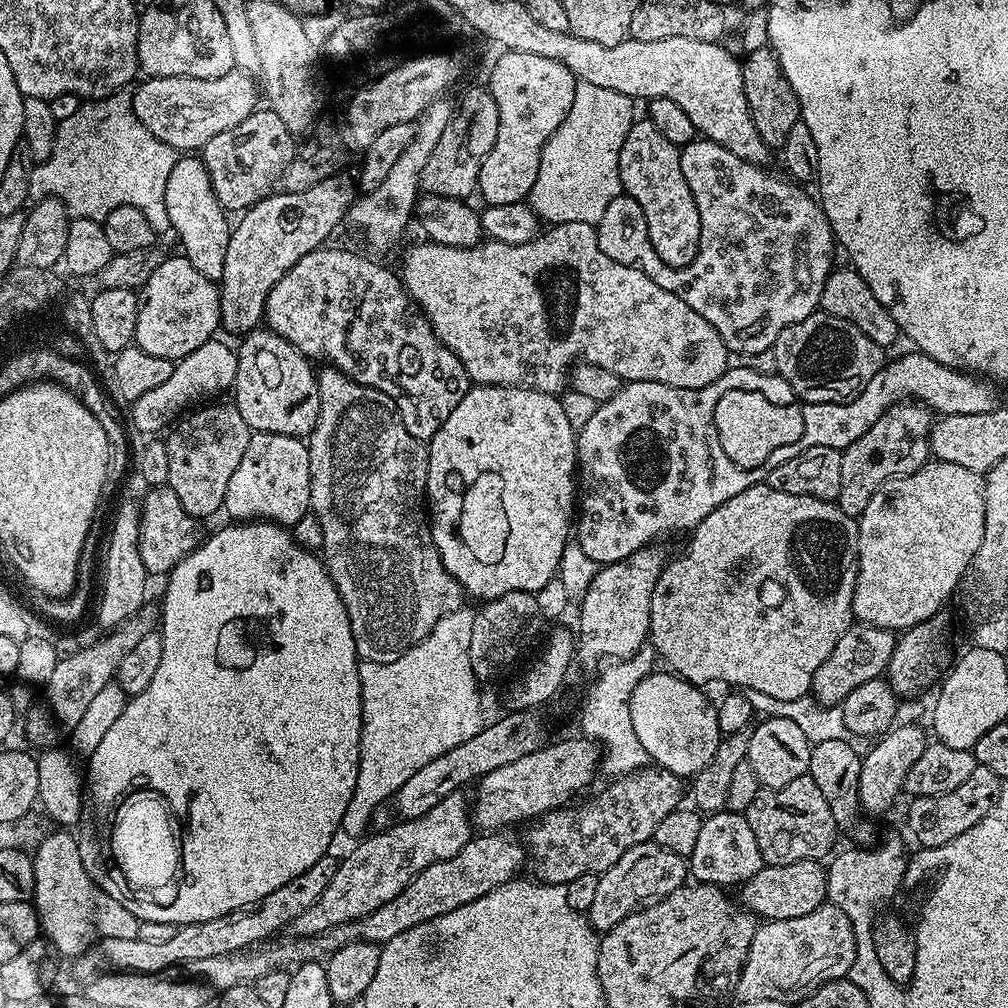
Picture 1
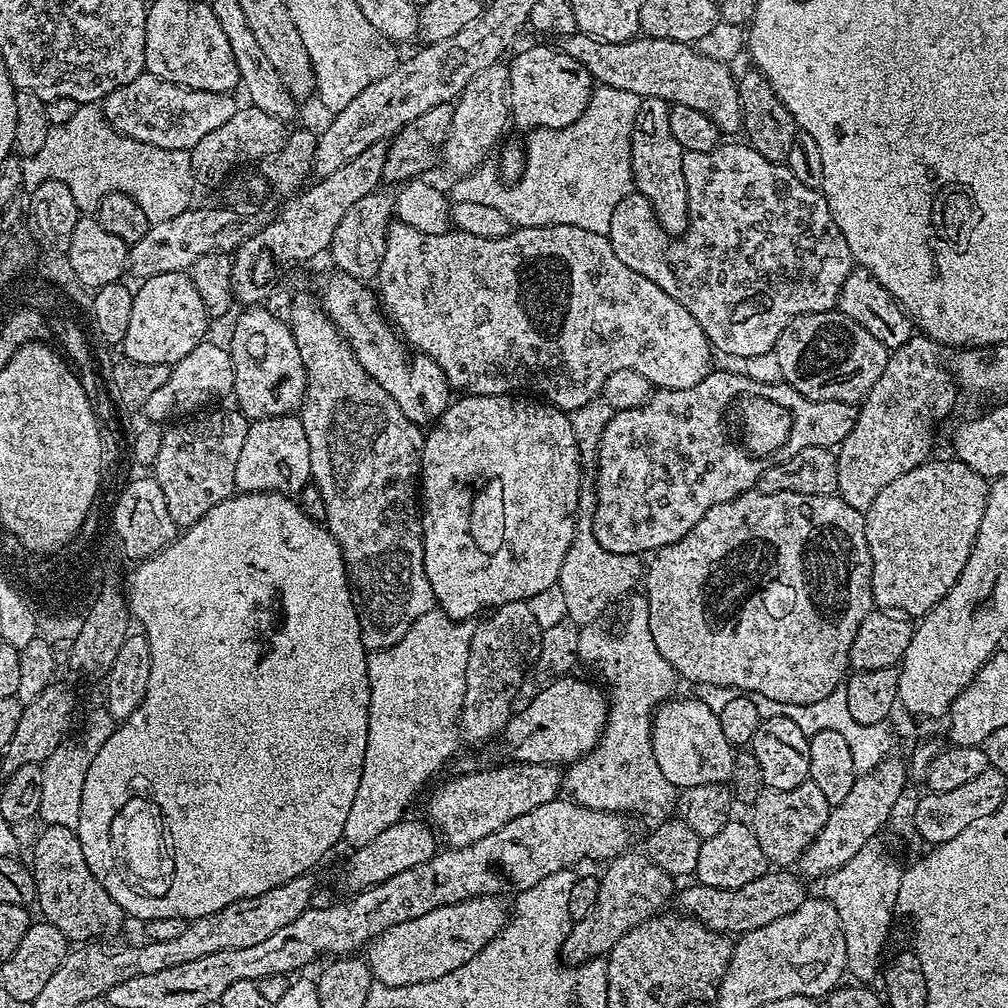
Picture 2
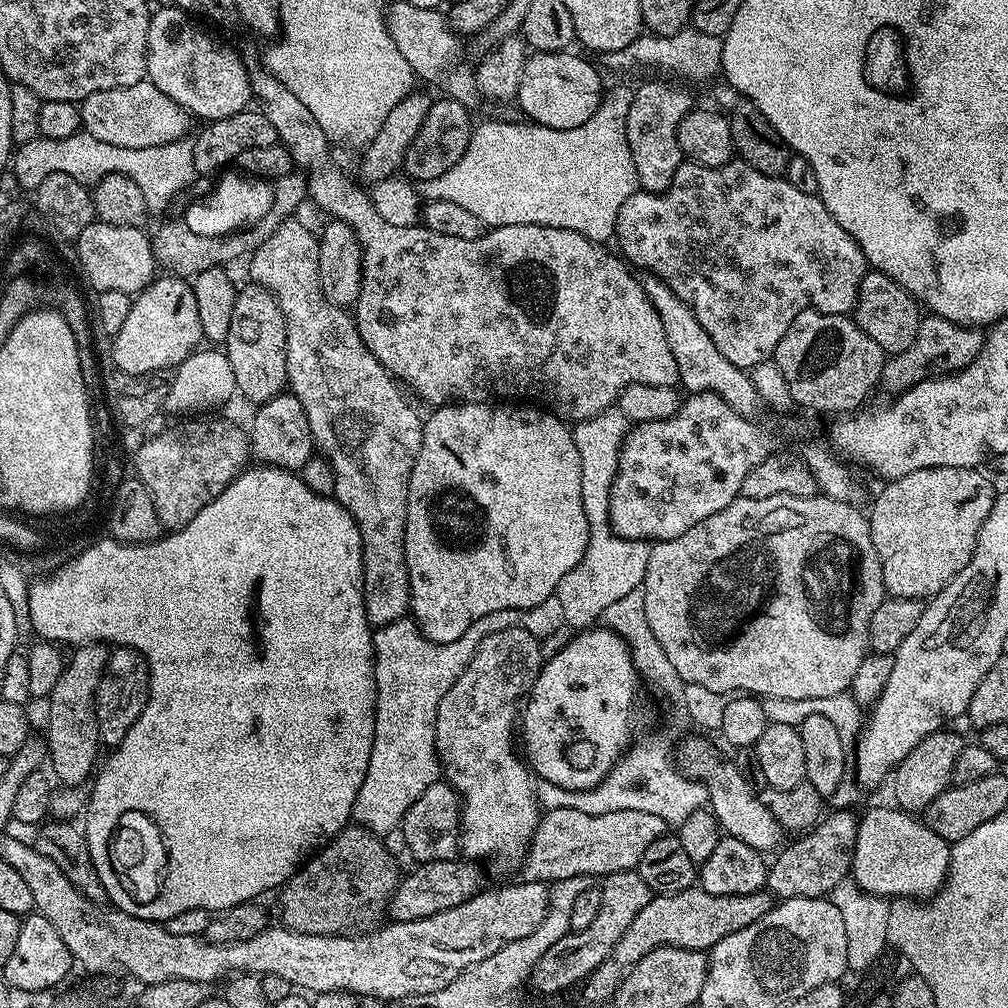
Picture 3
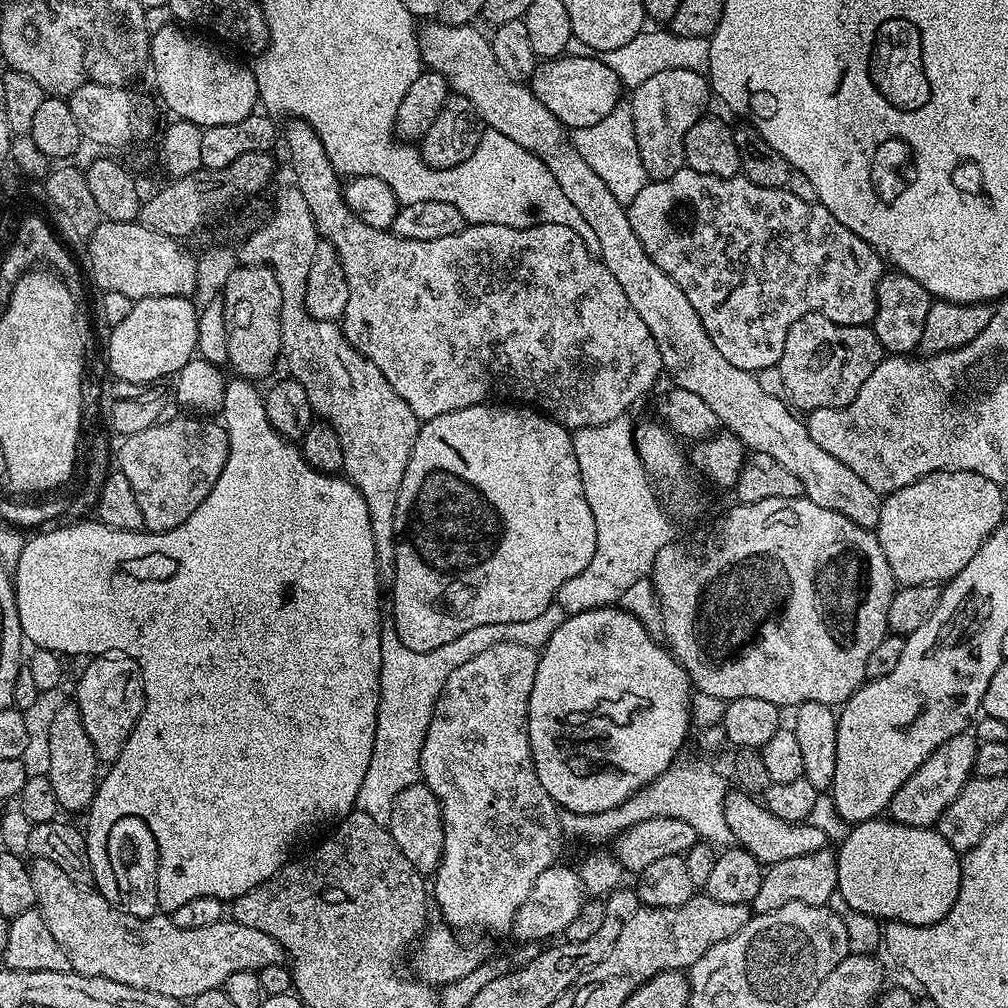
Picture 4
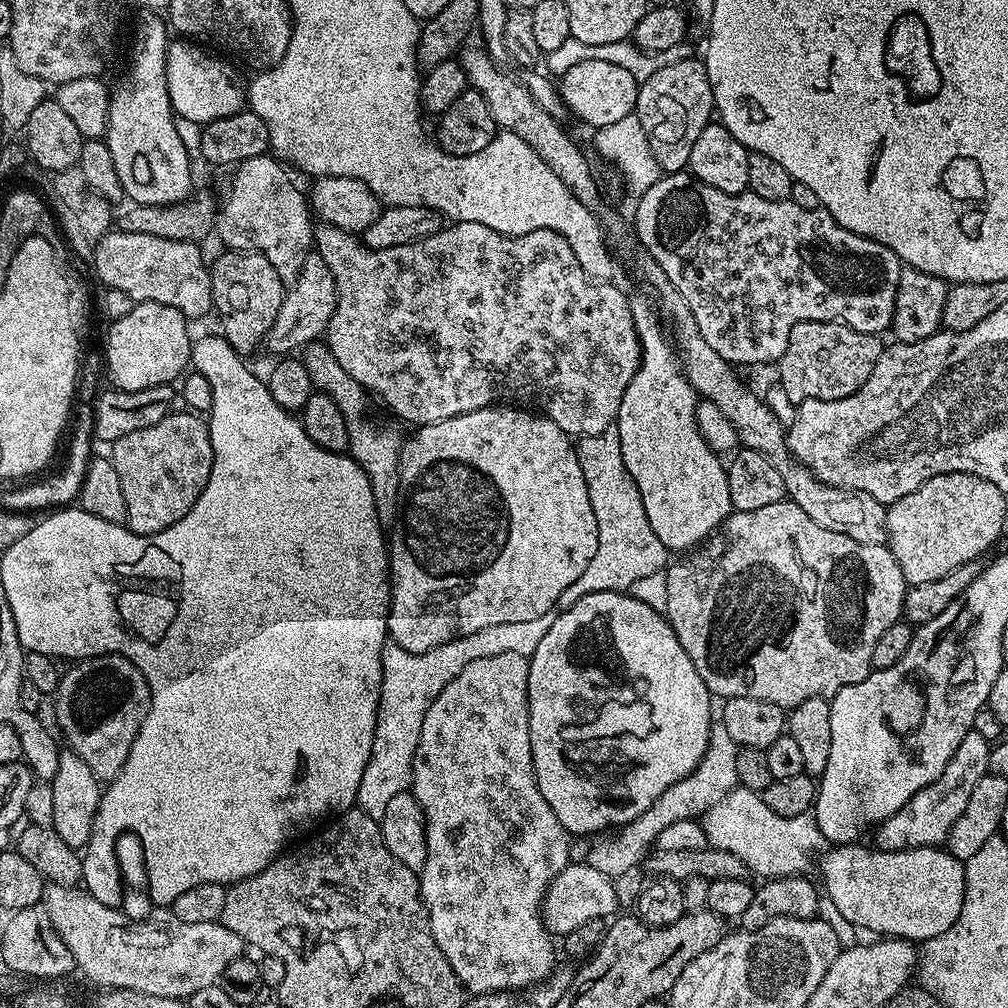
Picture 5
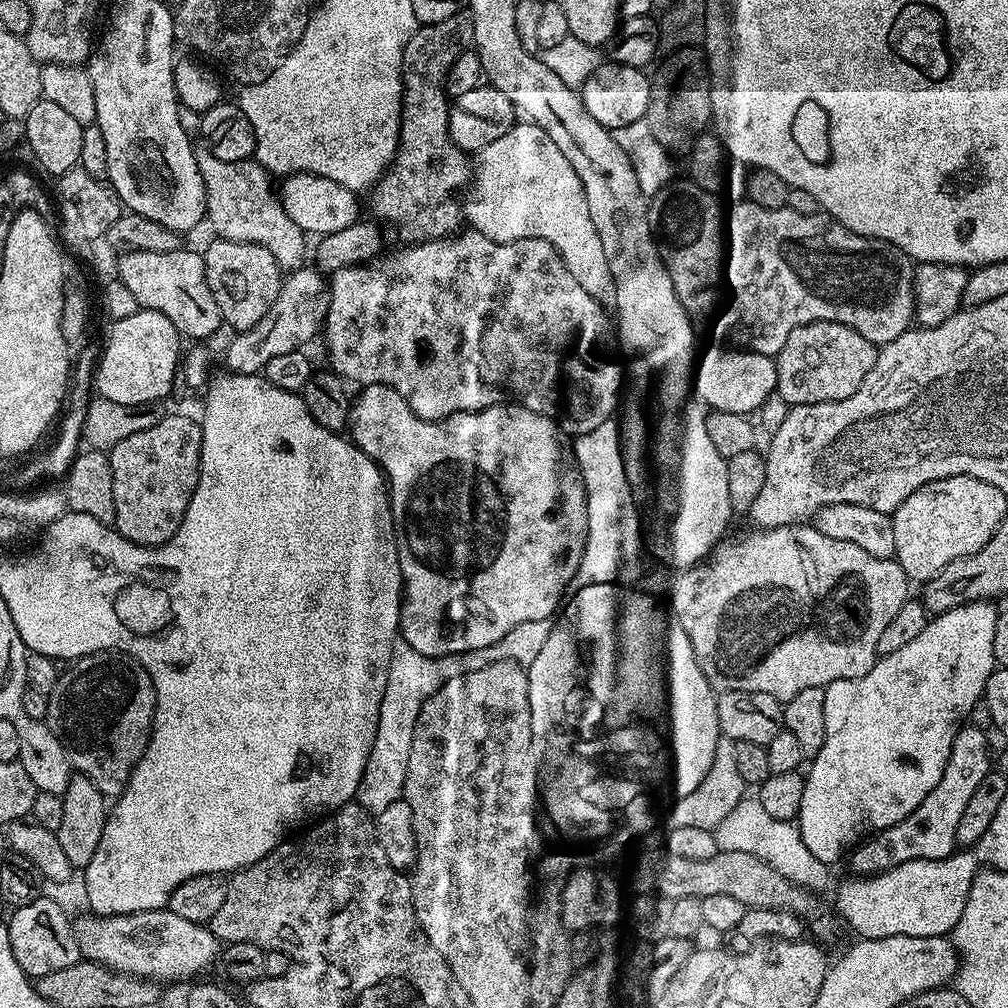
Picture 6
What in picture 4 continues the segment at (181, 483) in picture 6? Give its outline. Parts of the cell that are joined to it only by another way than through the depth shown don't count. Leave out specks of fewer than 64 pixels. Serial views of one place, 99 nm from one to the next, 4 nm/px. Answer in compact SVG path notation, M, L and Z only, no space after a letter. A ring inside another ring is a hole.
M181 414L169 424L151 424L138 434L130 434L119 441L120 453L114 460L118 470L126 474L142 509L144 528L149 532L174 530L206 502L206 494L214 490L222 466L228 457L228 435L223 423L212 418L197 418Z

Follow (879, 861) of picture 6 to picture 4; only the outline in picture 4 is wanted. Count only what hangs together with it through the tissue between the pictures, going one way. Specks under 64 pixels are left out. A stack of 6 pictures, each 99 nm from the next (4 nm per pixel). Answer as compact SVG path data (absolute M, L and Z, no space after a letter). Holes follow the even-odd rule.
M965 730L954 734L954 738L946 738L902 786L893 794L891 802L888 804L886 812L891 819L902 826L914 826L915 828L930 828L939 825L940 815L958 798L962 786L973 775L972 767L976 757L978 741L971 731Z

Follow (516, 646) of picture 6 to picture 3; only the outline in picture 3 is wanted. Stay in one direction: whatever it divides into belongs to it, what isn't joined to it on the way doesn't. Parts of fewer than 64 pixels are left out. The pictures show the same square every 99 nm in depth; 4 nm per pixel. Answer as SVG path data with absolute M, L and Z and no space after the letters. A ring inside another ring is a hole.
M556 596L546 598L546 602L542 602L533 608L511 608L510 610L494 610L494 614L486 614L482 618L478 618L478 622L474 622L474 626L470 626L466 630L466 634L462 634L462 638L454 638L454 642L446 642L445 644L435 644L432 640L427 640L420 633L420 629L412 618L395 620L389 624L377 627L372 634L372 657L374 658L374 678L376 679L376 721L374 722L374 746L370 750L370 766L366 766L366 778L362 778L362 790L358 790L358 798L354 798L354 806L352 807L352 820L361 828L368 828L371 832L375 832L377 836L387 837L387 832L392 832L401 827L404 822L406 810L410 810L410 806L414 806L414 802L418 802L420 797L429 786L434 786L441 779L442 765L440 759L436 756L436 719L438 718L438 706L442 702L442 698L446 694L446 690L450 690L450 686L454 686L454 682L458 682L458 678L462 674L462 670L466 670L466 666L470 662L470 658L474 658L474 654L478 650L478 646L482 642L482 638L486 638L490 634L494 634L498 630L506 630L507 628L522 627L530 634L534 634L537 638L545 638L544 636L552 636L559 628L565 627L564 615L562 614L562 602L558 602Z

